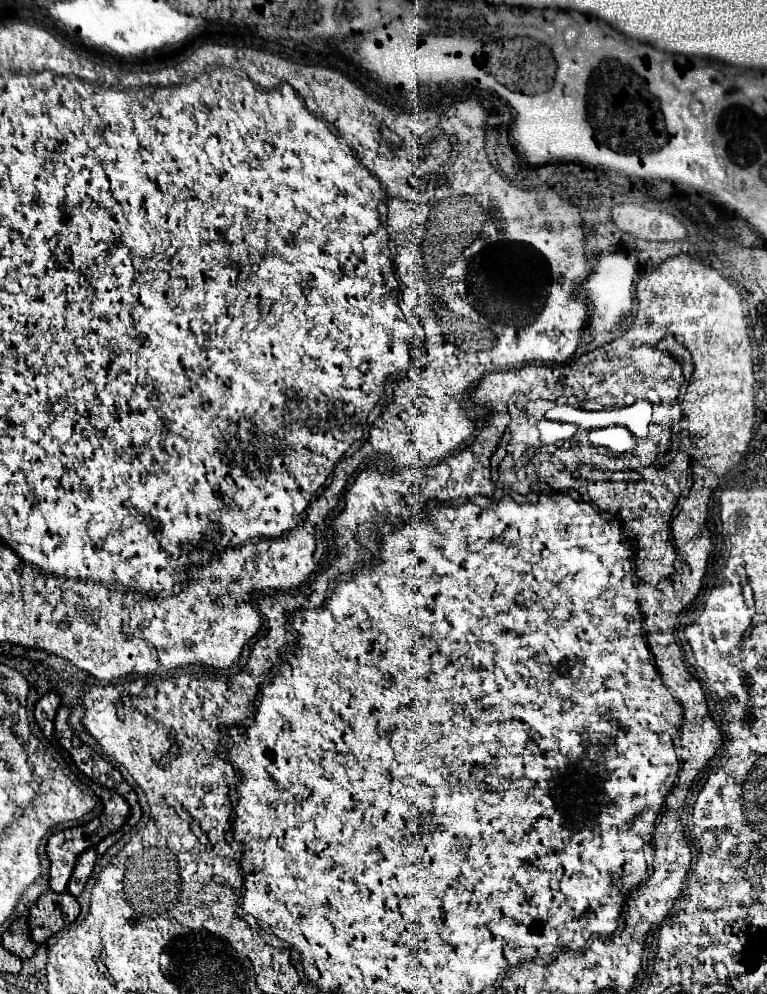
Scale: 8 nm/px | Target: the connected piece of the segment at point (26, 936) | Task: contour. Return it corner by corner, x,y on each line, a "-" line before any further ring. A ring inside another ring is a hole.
27,917
15,919
11,923
11,927
3,933
1,941
3,941
3,947
7,951
15,953
21,959
29,959
37,951
37,943
31,939
31,933
29,933
29,921
27,921

